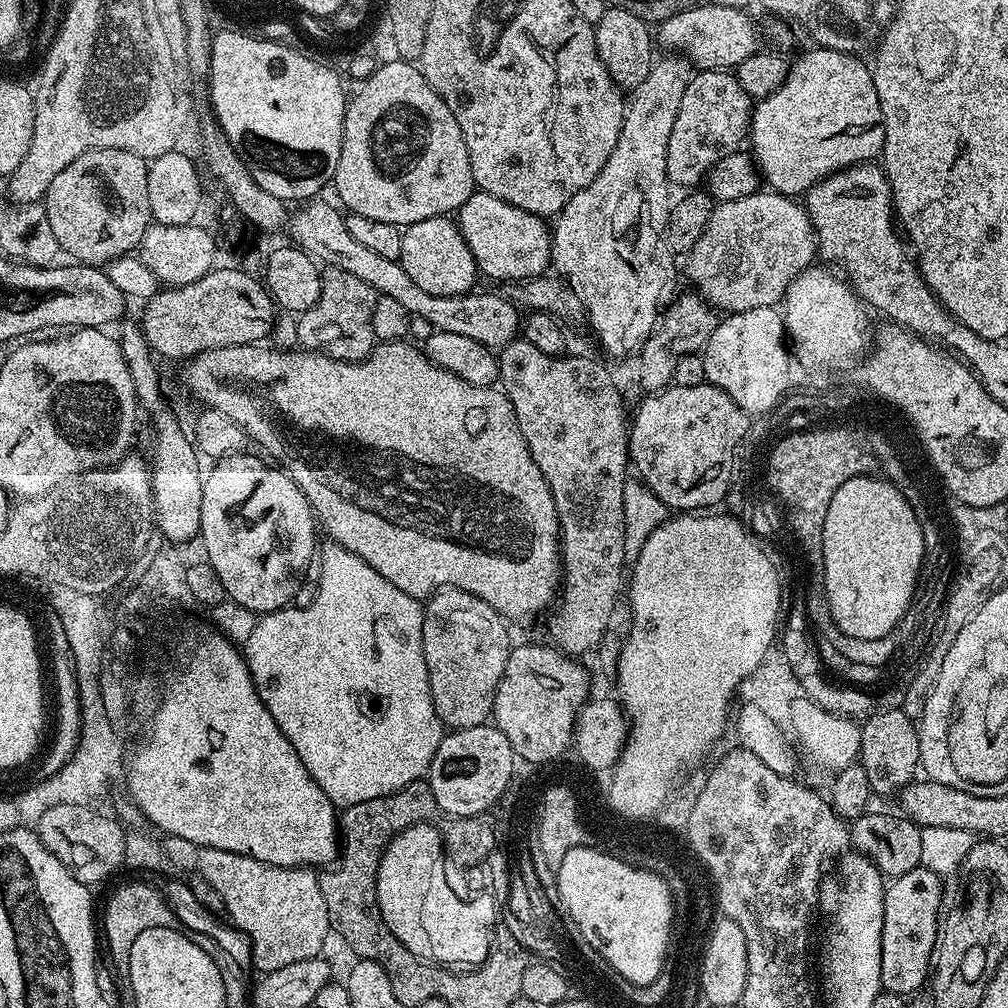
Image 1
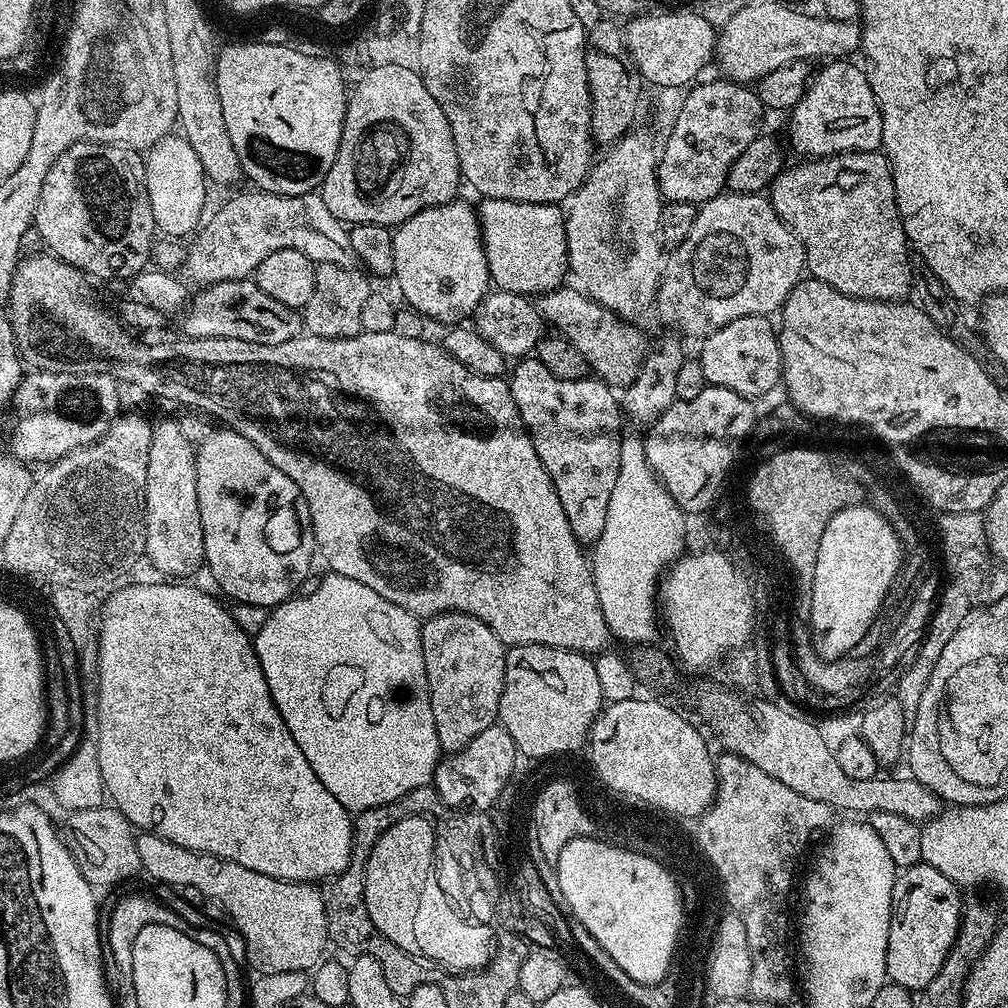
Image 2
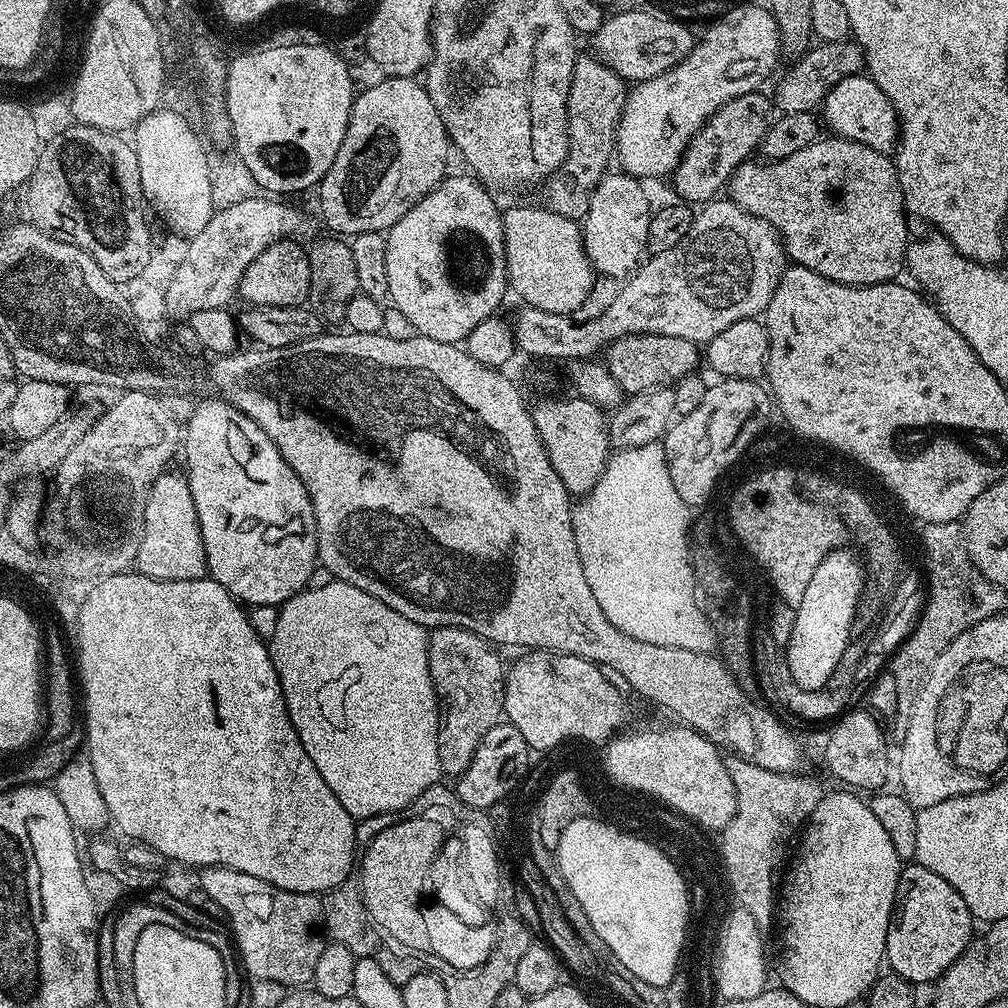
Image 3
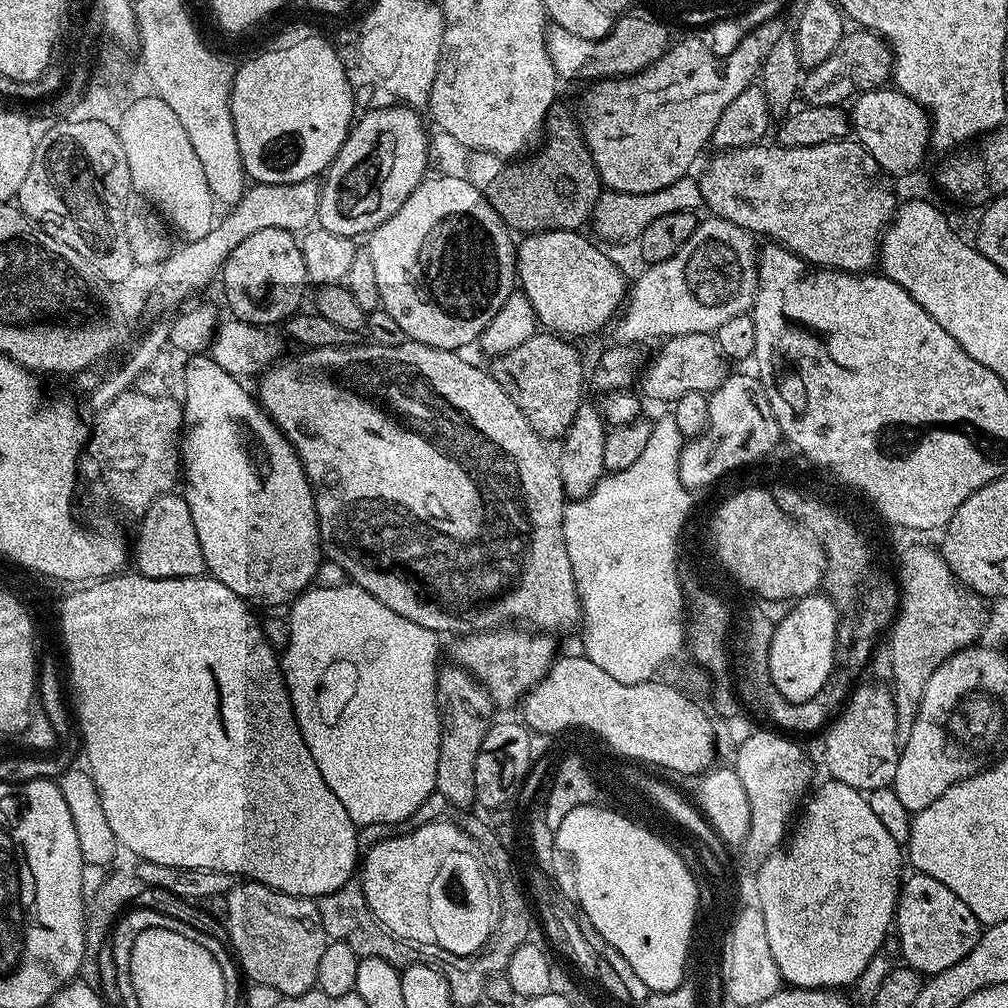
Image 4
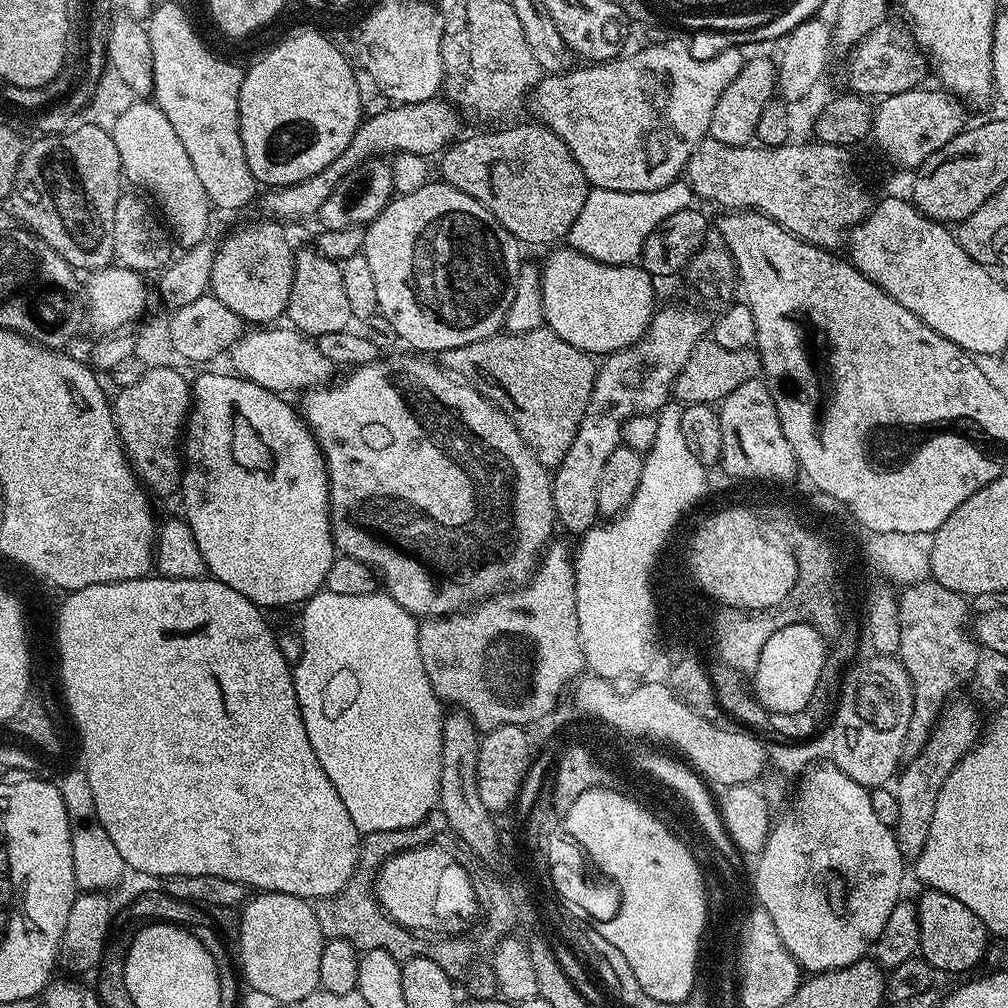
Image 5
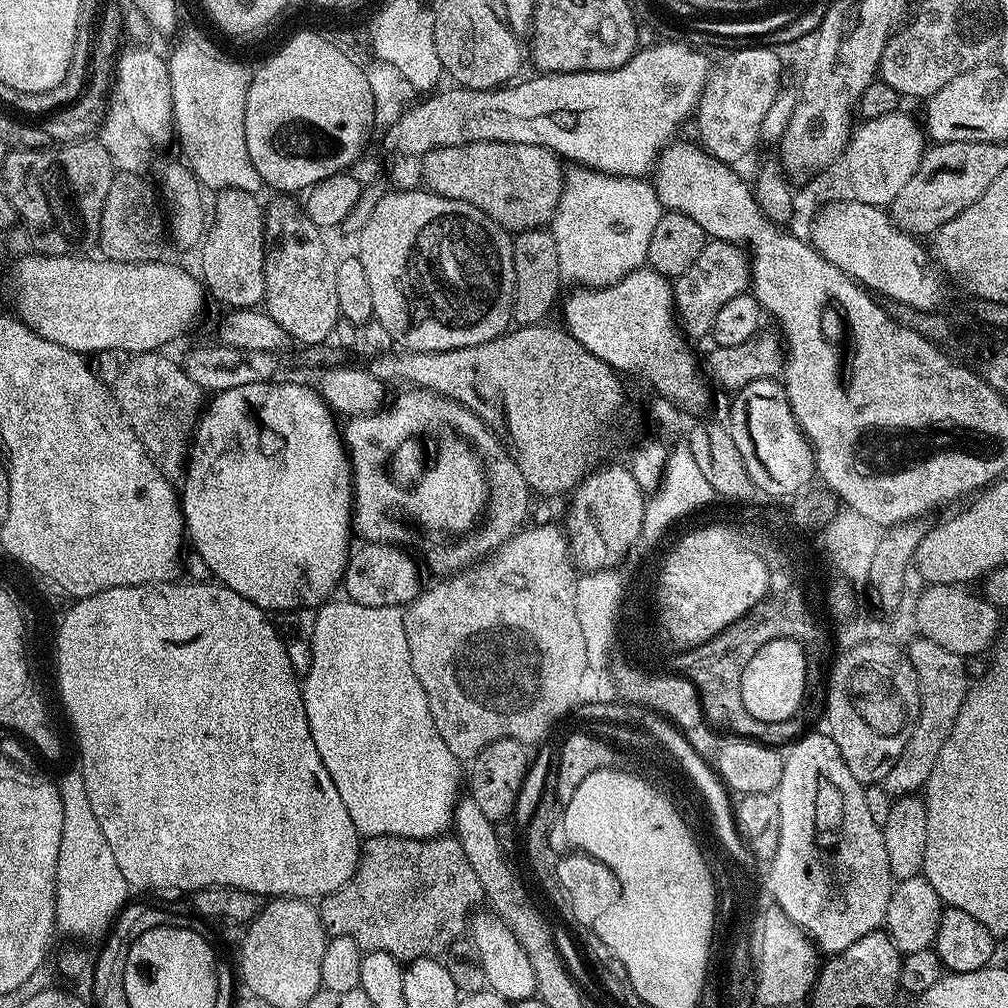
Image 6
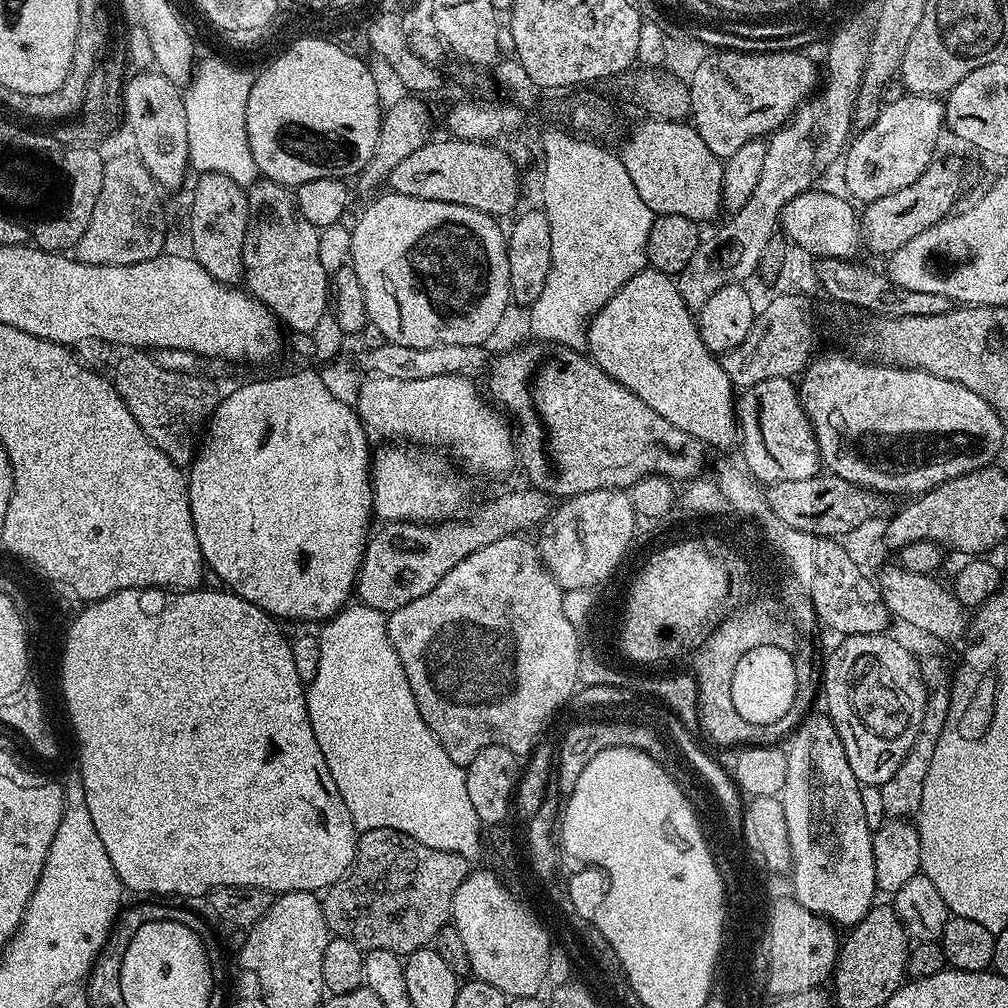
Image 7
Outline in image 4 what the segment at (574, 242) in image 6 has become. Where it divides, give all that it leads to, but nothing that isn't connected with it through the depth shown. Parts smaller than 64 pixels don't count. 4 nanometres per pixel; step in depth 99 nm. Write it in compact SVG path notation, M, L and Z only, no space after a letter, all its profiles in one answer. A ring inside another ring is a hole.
M691 175L684 176L678 182L666 186L662 190L653 192L614 192L604 190L596 202L596 208L592 212L591 227L596 227L596 232L604 240L632 240L635 241L657 218L662 214L674 214L675 212L696 212L703 205L702 190L699 179Z

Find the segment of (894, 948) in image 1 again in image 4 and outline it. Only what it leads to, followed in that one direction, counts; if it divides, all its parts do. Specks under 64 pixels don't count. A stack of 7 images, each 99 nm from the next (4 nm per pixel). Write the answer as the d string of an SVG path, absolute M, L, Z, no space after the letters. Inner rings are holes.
M918 871L911 873L912 877L905 879L900 885L900 896L896 899L896 915L894 917L894 940L900 943L900 956L905 965L913 968L925 977L937 976L942 970L954 966L954 962L962 962L970 950L978 942L982 931L982 925L974 914L970 914L970 906L950 890L950 886L942 886L938 878L930 878L930 874L922 874Z

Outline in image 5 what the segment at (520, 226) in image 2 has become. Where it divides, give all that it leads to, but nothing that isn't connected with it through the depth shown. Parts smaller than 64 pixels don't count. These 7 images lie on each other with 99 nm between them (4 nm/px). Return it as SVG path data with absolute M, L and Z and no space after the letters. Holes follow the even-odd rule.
M571 246L549 252L540 277L544 323L551 332L596 358L629 348L644 337L658 308L651 274L635 263L603 264Z

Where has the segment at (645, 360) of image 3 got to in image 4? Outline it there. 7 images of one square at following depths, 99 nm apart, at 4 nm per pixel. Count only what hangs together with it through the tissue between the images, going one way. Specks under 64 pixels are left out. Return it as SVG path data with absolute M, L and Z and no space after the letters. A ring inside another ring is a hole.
M699 332L669 336L660 346L656 357L649 364L647 361L643 365L642 375L638 380L639 391L652 400L674 402L682 398L682 394L698 394L699 392L710 394L715 388L722 386L724 379L730 375L730 368L728 368L730 361L722 354L713 333Z

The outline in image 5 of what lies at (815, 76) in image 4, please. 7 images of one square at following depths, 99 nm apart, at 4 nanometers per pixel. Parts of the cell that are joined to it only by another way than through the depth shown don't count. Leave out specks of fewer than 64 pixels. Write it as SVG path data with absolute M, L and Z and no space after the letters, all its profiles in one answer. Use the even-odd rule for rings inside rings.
M892 22L878 25L851 49L848 60L848 84L853 93L865 98L883 98L902 94L911 88L921 87L925 81L921 77L920 56L913 53L913 47L898 42L898 33Z

